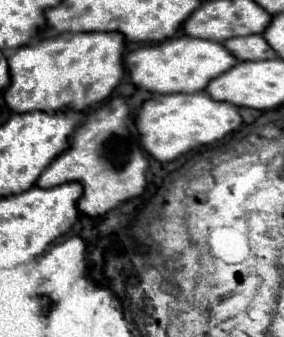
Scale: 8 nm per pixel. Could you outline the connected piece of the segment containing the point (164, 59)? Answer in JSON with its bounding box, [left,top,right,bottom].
[125,37,237,93]

